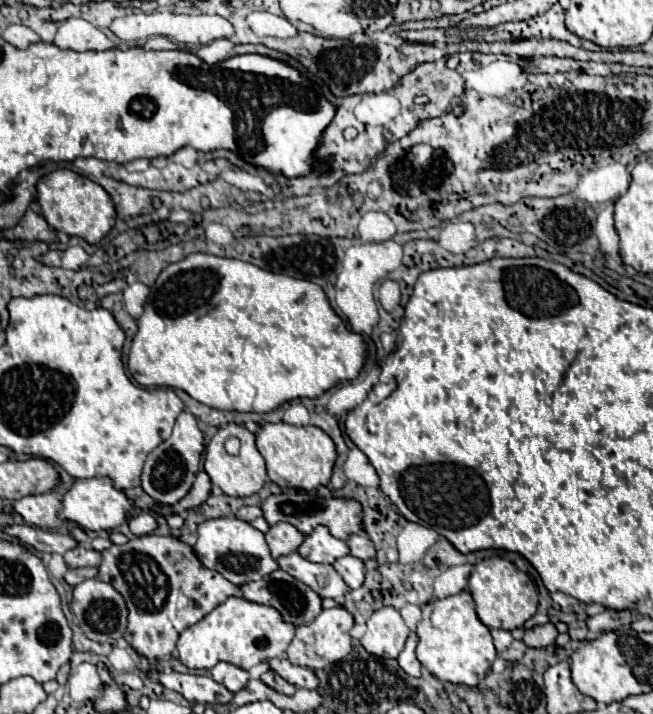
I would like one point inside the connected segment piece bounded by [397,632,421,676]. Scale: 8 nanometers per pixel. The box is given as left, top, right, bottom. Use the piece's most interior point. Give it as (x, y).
(407, 660)

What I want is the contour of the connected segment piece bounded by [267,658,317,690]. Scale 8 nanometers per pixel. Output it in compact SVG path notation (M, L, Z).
M287 658L267 660L267 666L269 666L269 670L273 670L275 674L279 674L283 680L287 680L289 684L293 684L297 688L307 688L307 690L317 688L317 676L313 674L313 670L293 666Z

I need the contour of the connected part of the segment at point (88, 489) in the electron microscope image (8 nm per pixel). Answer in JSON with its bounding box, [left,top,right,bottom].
[61,478,133,530]

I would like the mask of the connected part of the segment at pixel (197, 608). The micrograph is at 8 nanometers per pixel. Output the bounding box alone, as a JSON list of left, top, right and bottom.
[97,534,241,660]

